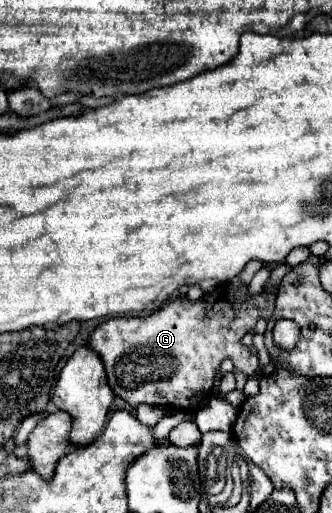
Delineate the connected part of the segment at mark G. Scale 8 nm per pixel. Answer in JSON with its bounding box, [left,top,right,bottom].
[88,284,278,412]

